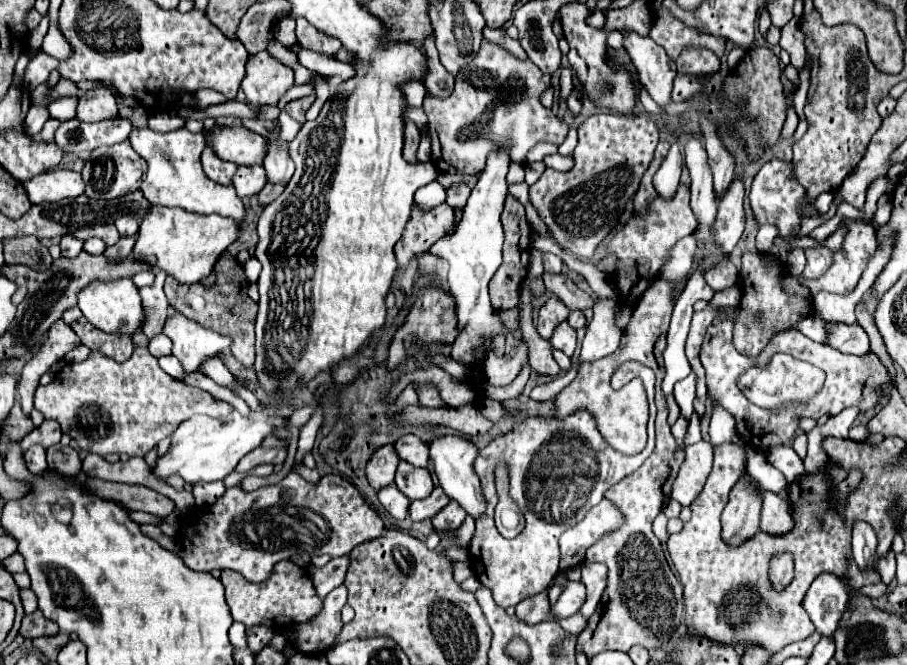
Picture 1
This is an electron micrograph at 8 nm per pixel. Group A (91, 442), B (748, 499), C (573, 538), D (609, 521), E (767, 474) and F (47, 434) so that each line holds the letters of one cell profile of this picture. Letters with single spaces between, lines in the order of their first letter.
A
B
C D
E
F

